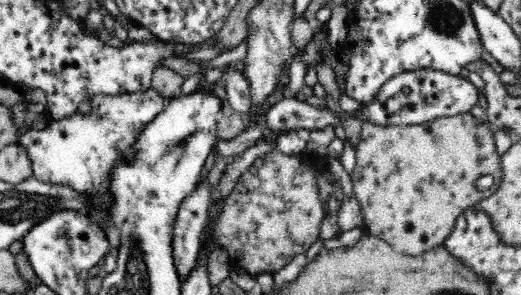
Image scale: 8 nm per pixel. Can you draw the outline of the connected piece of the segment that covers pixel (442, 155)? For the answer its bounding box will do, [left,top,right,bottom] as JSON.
[351,112,503,256]

